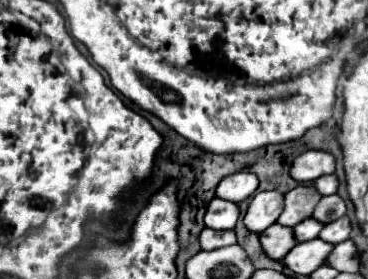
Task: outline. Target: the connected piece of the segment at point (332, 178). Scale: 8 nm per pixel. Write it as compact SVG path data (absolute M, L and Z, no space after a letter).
M327 174L327 176L317 178L313 184L315 184L315 188L319 188L319 192L321 192L323 196L327 196L327 194L335 194L335 192L337 192L337 188L339 188L339 178L337 178L337 174Z

